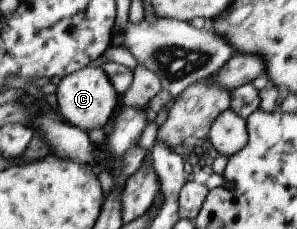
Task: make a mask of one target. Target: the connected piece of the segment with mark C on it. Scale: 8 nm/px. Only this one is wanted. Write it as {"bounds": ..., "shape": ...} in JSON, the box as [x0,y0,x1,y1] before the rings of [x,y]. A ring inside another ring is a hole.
{"bounds":[50,66,119,133],"shape":[[[99,66],[79,68],[63,76],[58,84],[50,89],[56,95],[57,109],[61,119],[85,133],[97,127],[105,129],[119,106],[119,95]]]}

